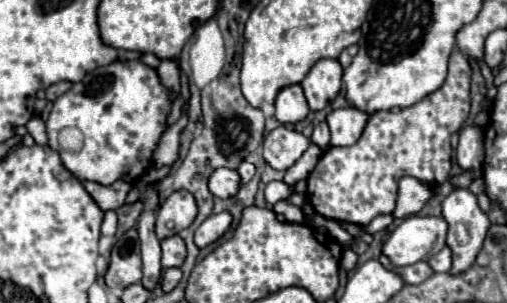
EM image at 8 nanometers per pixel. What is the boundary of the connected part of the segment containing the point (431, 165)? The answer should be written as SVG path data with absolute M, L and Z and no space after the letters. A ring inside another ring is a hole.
M453 51L449 59L449 75L437 91L429 93L427 97L423 97L419 103L411 107L373 113L369 117L369 123L361 139L355 145L329 147L307 179L307 201L313 207L313 211L335 221L369 225L373 217L391 213L395 209L397 183L401 177L411 175L419 181L425 181L427 185L435 185L435 187L441 185L449 177L449 169L451 169L449 139L453 133L457 133L463 127L465 119L469 117L469 81L471 81L469 61L463 55L459 55L459 51Z

